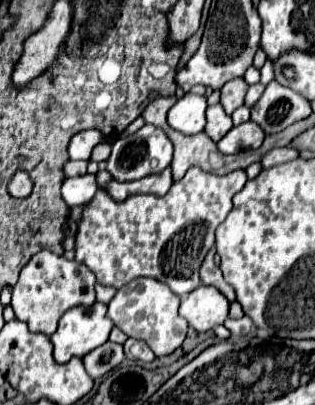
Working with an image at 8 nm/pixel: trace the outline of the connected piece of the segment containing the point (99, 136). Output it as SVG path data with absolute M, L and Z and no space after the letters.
M82 130L70 140L68 146L70 160L90 160L94 146L98 146L100 142L110 142L110 140L106 140L106 136L100 130Z

